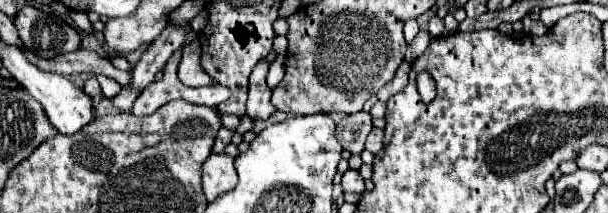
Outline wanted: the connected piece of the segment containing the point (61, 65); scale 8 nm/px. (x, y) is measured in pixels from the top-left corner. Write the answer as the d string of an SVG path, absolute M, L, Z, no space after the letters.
M77 49L75 53L65 53L61 57L53 59L53 73L59 73L63 77L69 75L79 75L79 73L91 73L91 75L107 75L117 79L117 83L121 83L123 87L131 83L131 75L127 71L119 71L115 69L109 59L99 57L95 51L87 51L87 49Z

